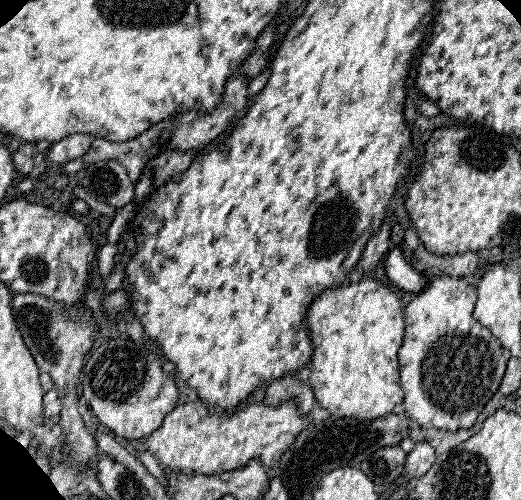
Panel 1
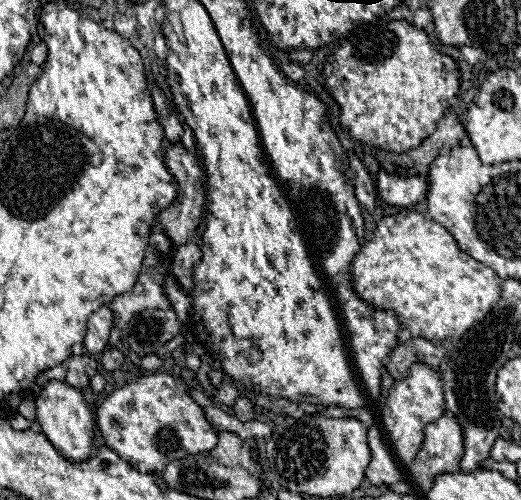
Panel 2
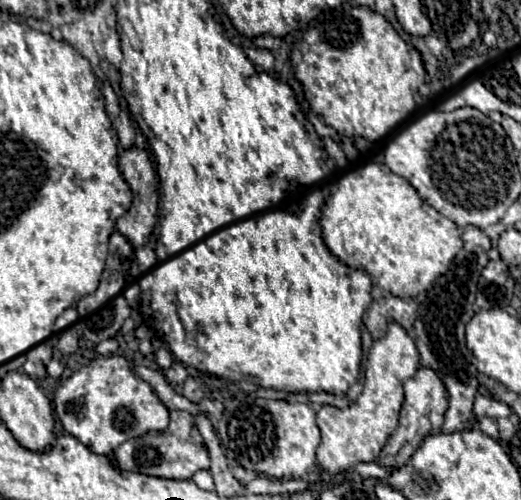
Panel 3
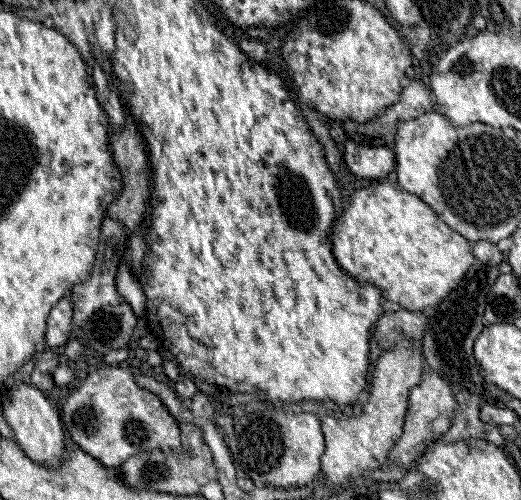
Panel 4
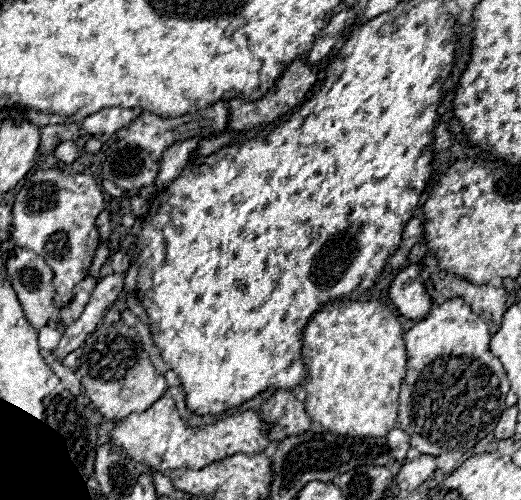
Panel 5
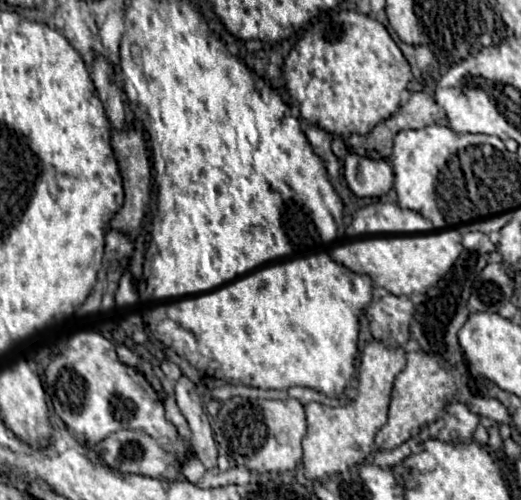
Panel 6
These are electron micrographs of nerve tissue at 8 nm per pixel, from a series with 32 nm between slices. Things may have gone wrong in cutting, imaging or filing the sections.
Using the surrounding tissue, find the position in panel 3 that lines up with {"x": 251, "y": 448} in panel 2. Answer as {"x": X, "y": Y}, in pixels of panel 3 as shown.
{"x": 203, "y": 423}

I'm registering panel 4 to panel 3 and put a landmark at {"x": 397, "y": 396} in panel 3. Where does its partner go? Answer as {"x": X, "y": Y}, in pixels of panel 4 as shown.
{"x": 402, "y": 403}

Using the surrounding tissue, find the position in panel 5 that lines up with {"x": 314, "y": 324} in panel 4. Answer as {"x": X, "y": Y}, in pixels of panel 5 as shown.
{"x": 243, "y": 336}

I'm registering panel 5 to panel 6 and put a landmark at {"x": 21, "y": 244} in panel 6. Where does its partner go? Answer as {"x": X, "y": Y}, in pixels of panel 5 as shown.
{"x": 168, "y": 32}

